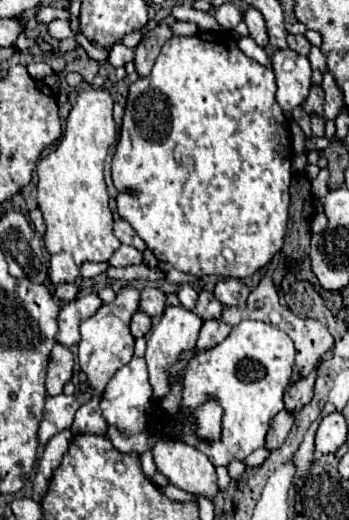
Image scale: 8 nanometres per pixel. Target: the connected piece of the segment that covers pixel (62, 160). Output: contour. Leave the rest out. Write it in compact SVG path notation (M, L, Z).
M88 89L82 91L66 119L66 131L62 139L50 149L50 153L38 163L38 209L42 211L46 233L44 247L50 255L66 251L74 257L76 265L86 261L104 263L112 257L112 253L120 247L120 241L112 233L112 211L108 207L108 189L104 181L104 163L108 157L108 149L116 139L116 123L112 117L112 97L106 89Z

